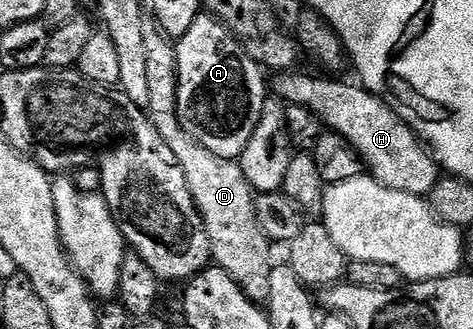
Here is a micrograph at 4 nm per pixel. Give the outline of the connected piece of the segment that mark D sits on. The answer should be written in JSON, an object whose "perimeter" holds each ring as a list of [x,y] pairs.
{"perimeter":[[[153,21],[144,23],[144,46],[146,50],[146,71],[148,76],[148,105],[144,108],[150,123],[164,137],[168,149],[182,165],[182,172],[188,181],[188,189],[198,206],[198,212],[210,238],[210,254],[213,262],[222,267],[240,285],[245,295],[259,305],[269,299],[272,269],[275,260],[270,260],[272,244],[264,229],[256,221],[256,192],[250,188],[240,165],[233,159],[216,157],[208,153],[178,123],[178,62],[176,47]]]}

